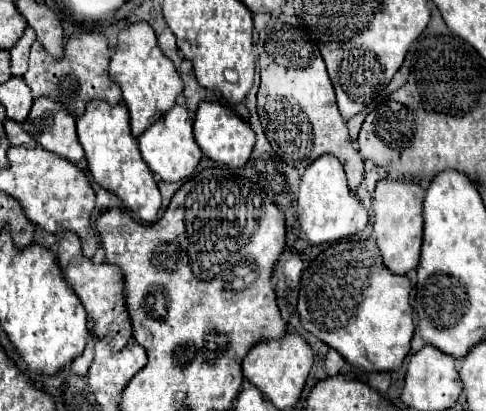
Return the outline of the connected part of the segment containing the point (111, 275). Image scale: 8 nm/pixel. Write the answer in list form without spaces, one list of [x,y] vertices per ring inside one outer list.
[[[65,232],[57,244],[57,264],[61,268],[61,274],[65,282],[73,288],[73,292],[79,296],[81,304],[87,310],[87,328],[89,334],[95,338],[105,338],[111,334],[109,346],[111,350],[121,350],[133,336],[131,336],[131,322],[127,316],[127,308],[123,302],[123,276],[121,270],[111,264],[93,264],[81,254],[81,242],[79,236],[73,232]]]

